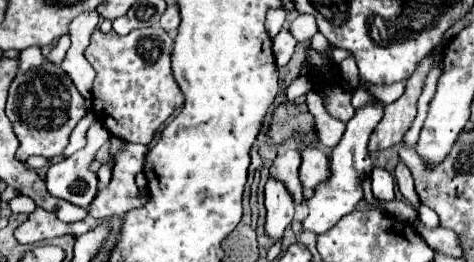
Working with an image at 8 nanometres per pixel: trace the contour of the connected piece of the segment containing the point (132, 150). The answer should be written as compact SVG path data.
M126 142L124 150L116 154L110 184L96 194L94 202L88 208L88 216L92 220L124 216L126 212L142 207L142 204L149 200L150 194L140 194L134 182L134 176L142 170L146 152L148 152L146 146Z

